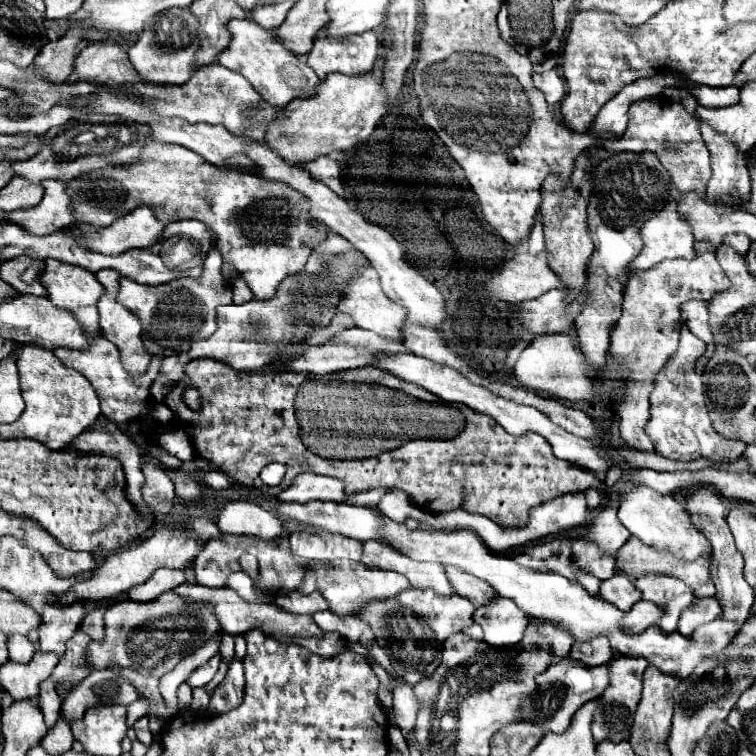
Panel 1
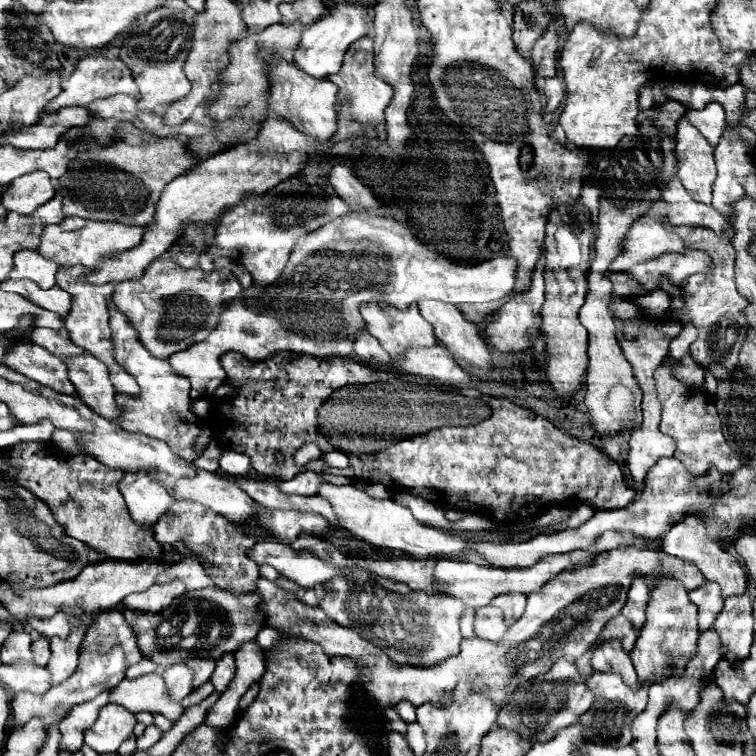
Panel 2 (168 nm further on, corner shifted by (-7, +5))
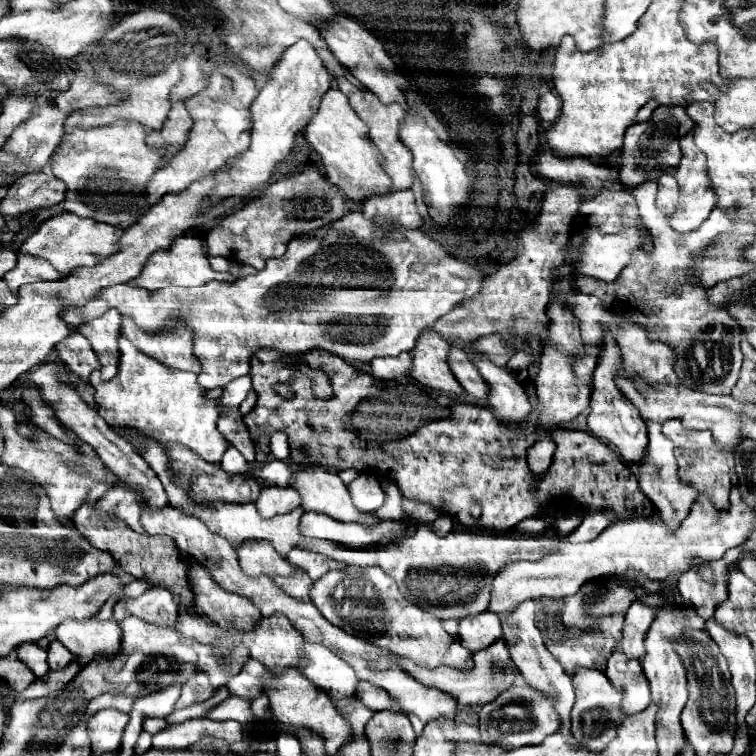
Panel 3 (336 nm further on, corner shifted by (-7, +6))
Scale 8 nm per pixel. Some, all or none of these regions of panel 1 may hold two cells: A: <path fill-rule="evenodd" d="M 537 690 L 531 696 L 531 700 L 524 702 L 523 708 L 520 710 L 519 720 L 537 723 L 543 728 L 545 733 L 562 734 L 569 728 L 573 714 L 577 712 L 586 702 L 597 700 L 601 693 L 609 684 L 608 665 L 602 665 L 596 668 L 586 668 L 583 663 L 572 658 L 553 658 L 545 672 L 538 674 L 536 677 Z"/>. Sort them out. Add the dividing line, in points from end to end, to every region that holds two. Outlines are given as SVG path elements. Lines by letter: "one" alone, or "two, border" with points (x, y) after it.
A: one

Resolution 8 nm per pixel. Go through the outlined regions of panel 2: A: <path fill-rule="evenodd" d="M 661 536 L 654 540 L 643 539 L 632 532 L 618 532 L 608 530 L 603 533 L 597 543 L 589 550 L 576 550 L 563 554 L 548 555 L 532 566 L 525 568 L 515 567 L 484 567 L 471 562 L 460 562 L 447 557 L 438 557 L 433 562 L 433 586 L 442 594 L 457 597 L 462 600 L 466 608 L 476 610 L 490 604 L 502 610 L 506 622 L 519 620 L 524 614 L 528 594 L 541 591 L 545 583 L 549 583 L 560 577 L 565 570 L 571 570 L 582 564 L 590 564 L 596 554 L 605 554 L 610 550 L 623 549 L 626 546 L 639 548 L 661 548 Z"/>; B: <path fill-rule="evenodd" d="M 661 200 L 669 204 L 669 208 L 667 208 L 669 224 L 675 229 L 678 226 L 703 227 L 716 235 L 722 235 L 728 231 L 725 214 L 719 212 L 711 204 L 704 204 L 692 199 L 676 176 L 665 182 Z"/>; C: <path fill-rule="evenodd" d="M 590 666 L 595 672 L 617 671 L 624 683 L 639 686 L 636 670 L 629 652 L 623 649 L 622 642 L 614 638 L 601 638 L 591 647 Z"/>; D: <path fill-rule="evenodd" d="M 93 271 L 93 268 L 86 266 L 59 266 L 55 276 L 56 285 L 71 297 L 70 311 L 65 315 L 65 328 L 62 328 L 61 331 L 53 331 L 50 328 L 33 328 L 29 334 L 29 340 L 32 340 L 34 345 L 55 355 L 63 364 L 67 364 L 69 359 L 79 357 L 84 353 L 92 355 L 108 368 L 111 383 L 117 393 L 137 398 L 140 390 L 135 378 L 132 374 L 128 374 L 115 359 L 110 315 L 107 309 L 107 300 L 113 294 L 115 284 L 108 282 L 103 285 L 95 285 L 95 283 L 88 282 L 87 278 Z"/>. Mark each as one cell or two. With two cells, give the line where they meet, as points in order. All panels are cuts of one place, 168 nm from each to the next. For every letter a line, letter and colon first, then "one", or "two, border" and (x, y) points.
A: two, border (526, 596), (515, 591), (504, 592), (496, 594), (489, 601), (490, 603)
B: one
C: one
D: two, border (65, 327), (69, 338), (85, 352)

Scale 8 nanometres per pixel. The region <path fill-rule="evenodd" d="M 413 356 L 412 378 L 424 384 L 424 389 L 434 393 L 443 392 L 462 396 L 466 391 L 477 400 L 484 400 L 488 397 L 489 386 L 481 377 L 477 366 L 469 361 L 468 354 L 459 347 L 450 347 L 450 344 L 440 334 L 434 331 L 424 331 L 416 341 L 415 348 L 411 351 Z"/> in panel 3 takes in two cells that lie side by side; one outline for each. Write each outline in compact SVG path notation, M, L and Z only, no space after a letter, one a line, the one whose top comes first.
M424 331L411 351L412 378L424 384L424 389L462 396L465 390L449 366L450 344L434 331Z
M449 347L449 366L462 389L477 400L484 400L488 397L489 386L481 377L477 366L469 361L468 354L459 347Z

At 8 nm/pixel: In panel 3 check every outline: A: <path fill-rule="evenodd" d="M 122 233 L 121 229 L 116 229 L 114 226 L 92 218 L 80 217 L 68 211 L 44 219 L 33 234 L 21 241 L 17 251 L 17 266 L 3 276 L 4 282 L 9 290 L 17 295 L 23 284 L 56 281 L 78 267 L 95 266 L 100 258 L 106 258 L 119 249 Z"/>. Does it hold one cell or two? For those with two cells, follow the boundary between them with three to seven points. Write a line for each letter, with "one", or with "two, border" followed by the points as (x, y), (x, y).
A: two, border (18, 251), (31, 256), (42, 257), (49, 261), (63, 275)

